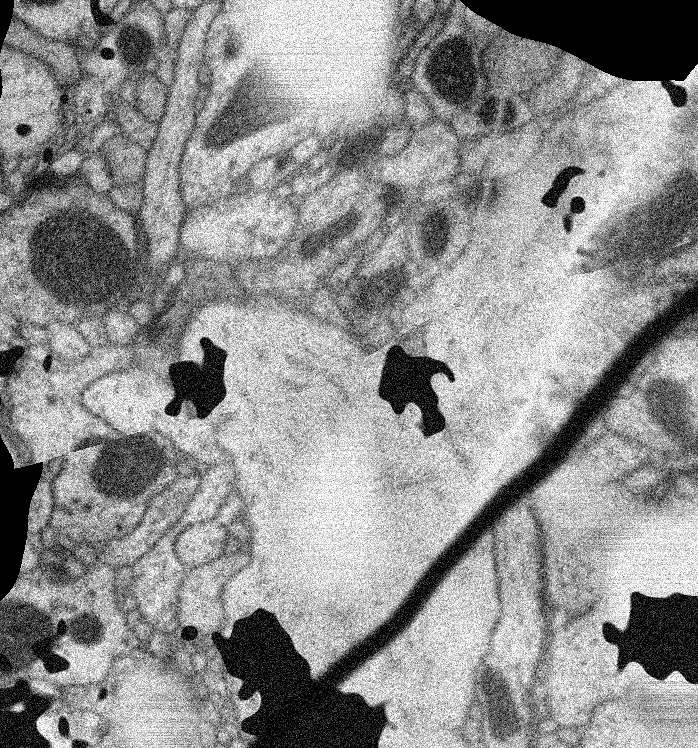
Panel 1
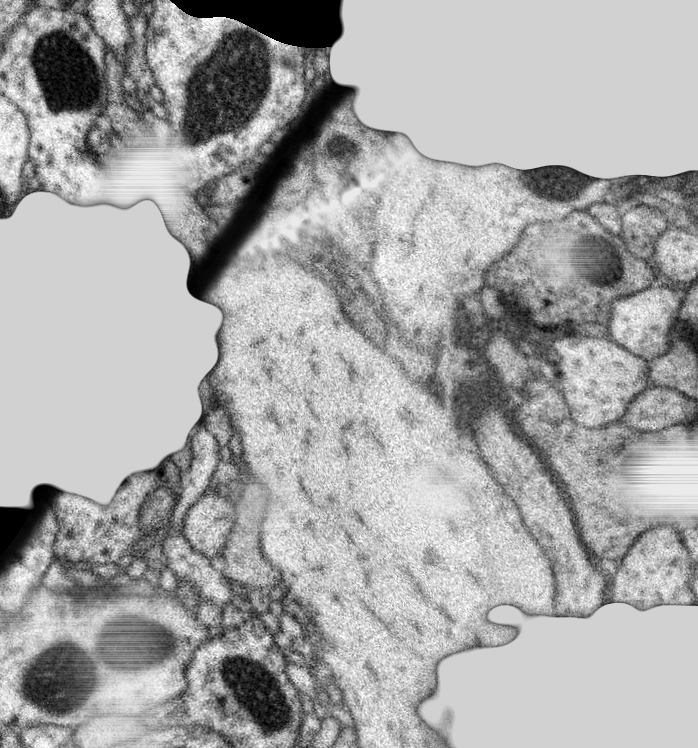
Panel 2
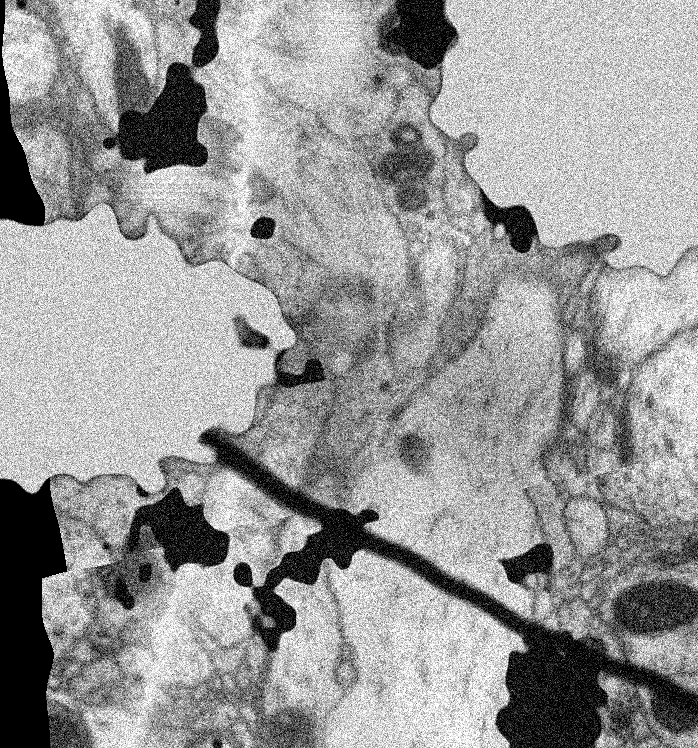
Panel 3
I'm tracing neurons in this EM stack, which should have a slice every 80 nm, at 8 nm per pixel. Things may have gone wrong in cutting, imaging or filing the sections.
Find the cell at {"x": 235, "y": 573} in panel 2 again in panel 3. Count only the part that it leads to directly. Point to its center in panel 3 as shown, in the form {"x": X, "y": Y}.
{"x": 558, "y": 551}

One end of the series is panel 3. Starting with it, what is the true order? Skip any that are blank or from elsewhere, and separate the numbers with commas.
3, 2, 1

